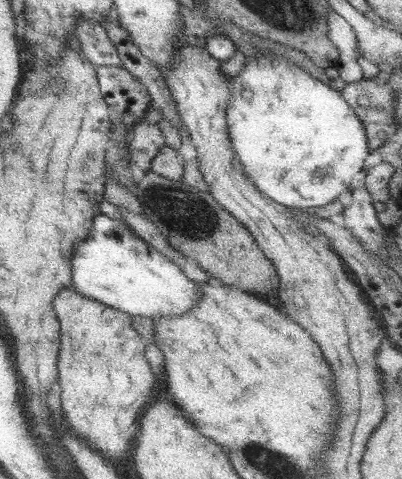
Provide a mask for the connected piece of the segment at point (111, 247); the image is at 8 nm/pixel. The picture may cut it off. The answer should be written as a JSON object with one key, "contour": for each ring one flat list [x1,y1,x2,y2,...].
{"contour":[[97,214,93,218,91,234,73,247,70,258,71,287,77,293,98,300,111,308,126,312,134,317,159,318,165,316,181,316,191,310,202,297,199,282,193,282,183,269,173,260,165,257,155,248,149,247,138,238,123,222,108,218,105,214]]}

